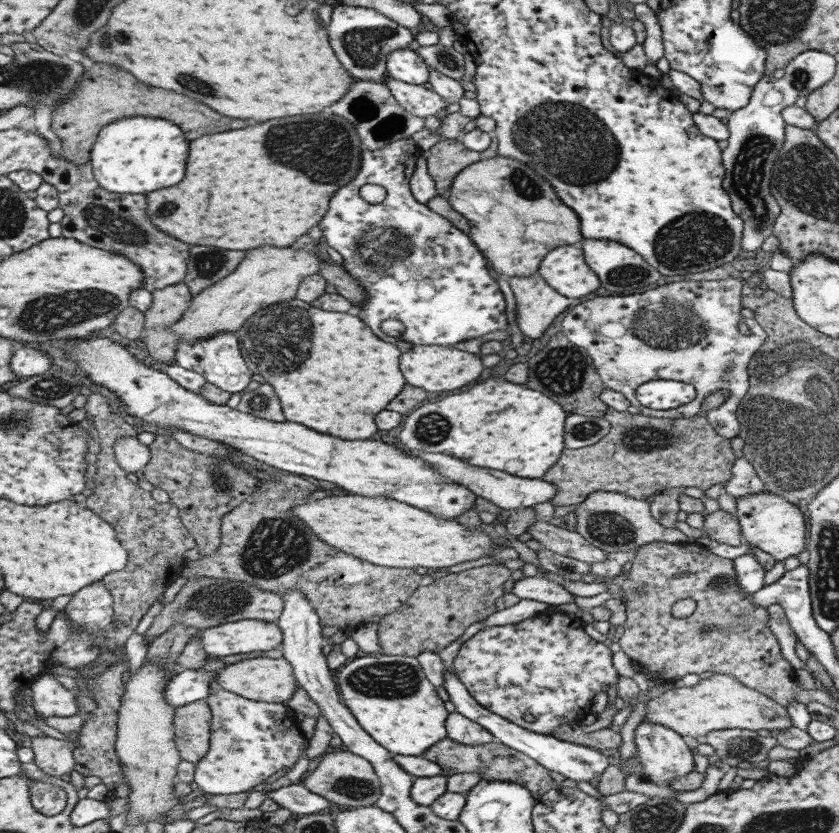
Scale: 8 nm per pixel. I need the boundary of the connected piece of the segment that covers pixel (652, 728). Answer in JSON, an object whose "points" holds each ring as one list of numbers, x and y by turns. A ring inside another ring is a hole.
{"points":[[640,721,635,726,633,743,635,744,636,758,641,764,641,774,651,783,667,787,675,778,683,778,694,771,692,750,690,750,688,741,666,726]]}

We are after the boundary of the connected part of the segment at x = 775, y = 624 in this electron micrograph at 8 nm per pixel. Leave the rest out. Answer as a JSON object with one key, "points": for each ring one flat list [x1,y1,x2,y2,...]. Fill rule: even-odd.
{"points":[[772,604,764,607,768,614,768,627,775,636,776,641,780,646,780,653,782,657,792,666,793,669,804,668,807,670,805,662,800,661,795,655,796,638,794,632,791,630,787,619,785,618,783,609,780,605]]}

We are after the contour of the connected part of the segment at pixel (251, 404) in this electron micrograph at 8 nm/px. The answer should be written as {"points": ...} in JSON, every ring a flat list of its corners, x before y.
{"points":[[261,384,255,390,242,394,235,408,239,412,271,422,285,421,282,410,279,408,279,400,275,398,273,388,267,384]]}

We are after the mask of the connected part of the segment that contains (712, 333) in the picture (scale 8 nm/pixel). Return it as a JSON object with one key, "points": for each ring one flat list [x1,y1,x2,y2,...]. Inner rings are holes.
{"points":[[692,280,689,282,671,282,652,290,629,296,597,296,585,300,583,304,573,306,561,320,561,333,566,339,581,347,590,357,595,372,599,375,604,388,620,393,630,405,639,409,642,415,655,418,689,418,699,412,699,406,704,398,717,390,728,391,724,402,705,412,706,421,716,430,717,434,725,438,738,436,740,424,736,419,736,408,748,393,748,362,753,353,764,344,765,332,755,320,742,319,741,310,741,282,734,280],[687,310,689,312,689,336,687,336],[743,322,749,329,749,334,743,336,737,330,737,324],[650,380,676,380,689,384,695,390,695,398,691,402,670,408,669,410,653,410,641,406,635,399,635,388]]}

